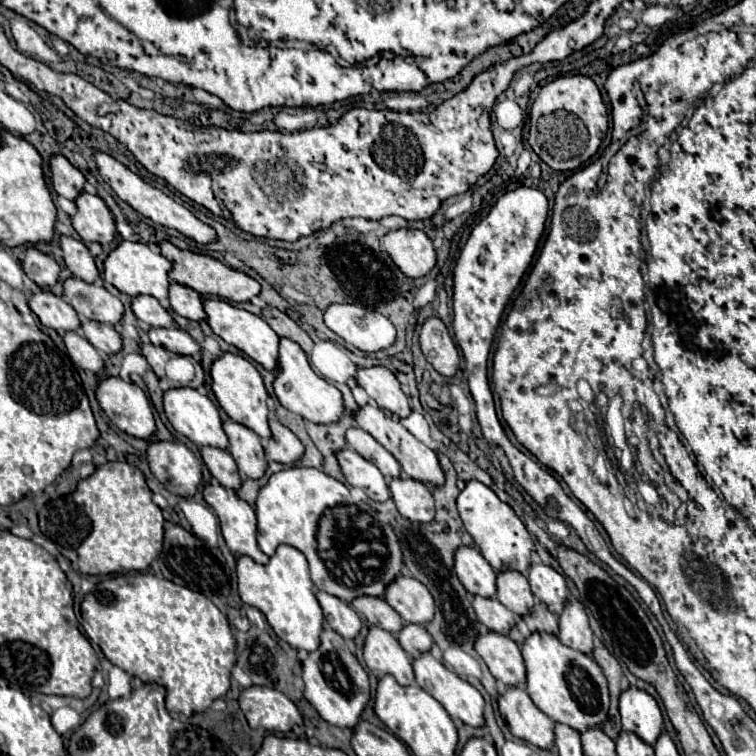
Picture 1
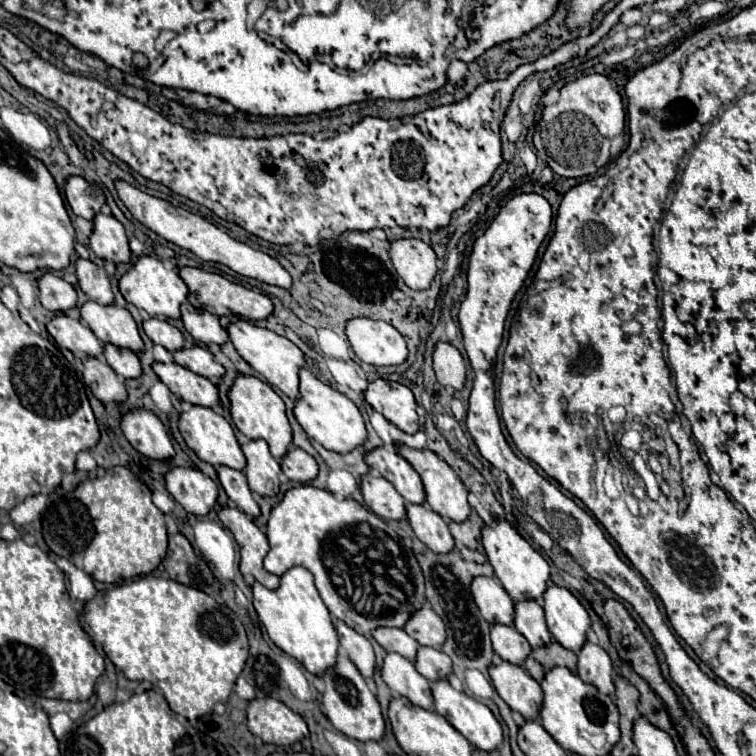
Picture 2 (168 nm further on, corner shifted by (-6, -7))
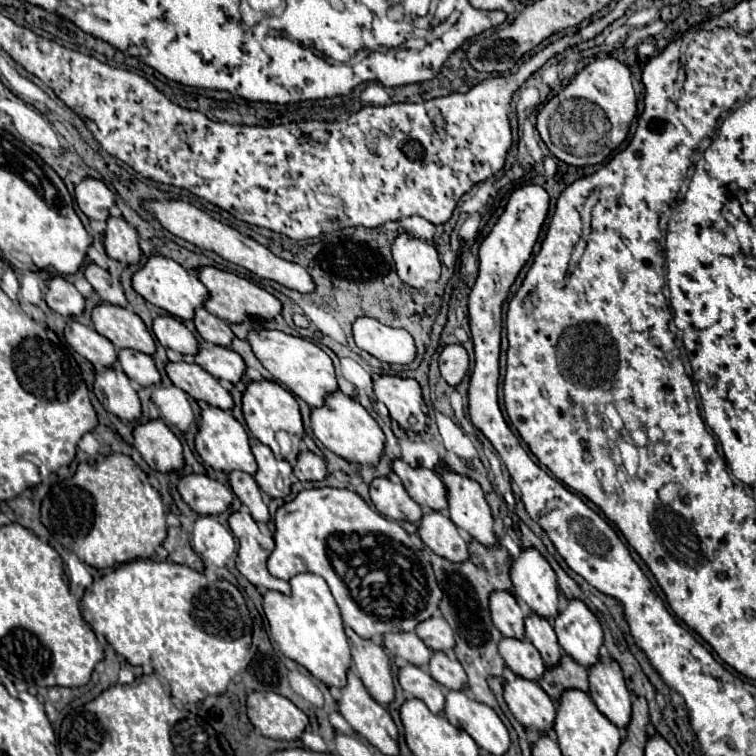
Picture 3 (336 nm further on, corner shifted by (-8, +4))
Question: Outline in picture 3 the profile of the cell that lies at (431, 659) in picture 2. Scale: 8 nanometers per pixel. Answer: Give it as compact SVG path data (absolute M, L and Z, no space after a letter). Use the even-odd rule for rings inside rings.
M440 651L434 653L428 669L430 669L430 677L450 691L460 691L468 683L468 677L462 665L456 659L450 659L446 653L440 653Z

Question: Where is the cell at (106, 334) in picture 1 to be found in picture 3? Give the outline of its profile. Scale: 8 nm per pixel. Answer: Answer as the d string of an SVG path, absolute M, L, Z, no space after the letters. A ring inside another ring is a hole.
M124 349L118 355L118 363L122 371L140 387L152 387L160 383L160 373L152 357L146 357L144 353L134 353L132 349Z

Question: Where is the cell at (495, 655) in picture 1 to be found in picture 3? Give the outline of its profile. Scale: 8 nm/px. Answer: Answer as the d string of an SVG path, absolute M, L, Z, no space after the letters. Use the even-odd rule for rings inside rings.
M516 677L512 683L506 683L504 699L522 727L530 727L538 735L552 735L556 705L550 701L550 697L546 697L538 683Z

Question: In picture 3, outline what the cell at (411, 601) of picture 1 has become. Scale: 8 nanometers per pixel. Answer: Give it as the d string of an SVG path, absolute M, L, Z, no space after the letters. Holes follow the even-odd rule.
M432 617L430 621L422 621L422 625L418 625L418 629L416 629L416 635L424 641L424 645L430 651L448 653L456 645L456 641L450 633L450 625L442 617Z

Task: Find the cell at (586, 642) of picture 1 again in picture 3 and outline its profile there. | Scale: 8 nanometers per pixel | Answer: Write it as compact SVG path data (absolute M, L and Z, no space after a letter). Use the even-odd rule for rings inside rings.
M600 661L598 665L594 665L594 669L590 669L588 677L590 677L590 697L596 709L604 717L608 717L622 733L626 733L632 713L632 701L618 663L612 661L610 665L604 665Z

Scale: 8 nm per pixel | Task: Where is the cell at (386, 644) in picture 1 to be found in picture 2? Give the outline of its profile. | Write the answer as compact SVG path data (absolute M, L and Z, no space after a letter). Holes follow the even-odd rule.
M388 652L384 656L382 680L394 694L406 696L412 704L420 708L432 708L430 682L426 682L426 678L414 668L414 664L398 652Z

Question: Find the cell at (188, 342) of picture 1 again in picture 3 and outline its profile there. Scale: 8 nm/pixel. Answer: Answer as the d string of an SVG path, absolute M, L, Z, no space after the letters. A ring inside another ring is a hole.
M218 345L200 347L196 355L196 363L216 379L224 379L230 383L238 383L246 371L246 363L236 351Z

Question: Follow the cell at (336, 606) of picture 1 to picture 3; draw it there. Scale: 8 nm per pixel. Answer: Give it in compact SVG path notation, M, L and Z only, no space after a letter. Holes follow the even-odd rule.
M346 627L346 637L350 643L356 675L362 679L376 703L384 707L390 705L394 701L394 677L388 655L380 645L358 637L350 627Z

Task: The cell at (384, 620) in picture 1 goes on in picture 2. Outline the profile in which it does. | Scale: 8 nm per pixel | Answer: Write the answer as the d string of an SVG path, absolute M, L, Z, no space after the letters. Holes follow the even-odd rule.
M378 626L372 632L374 640L388 652L398 652L404 658L412 660L416 656L416 648L420 646L412 636L408 636L402 628L388 628L388 626Z

